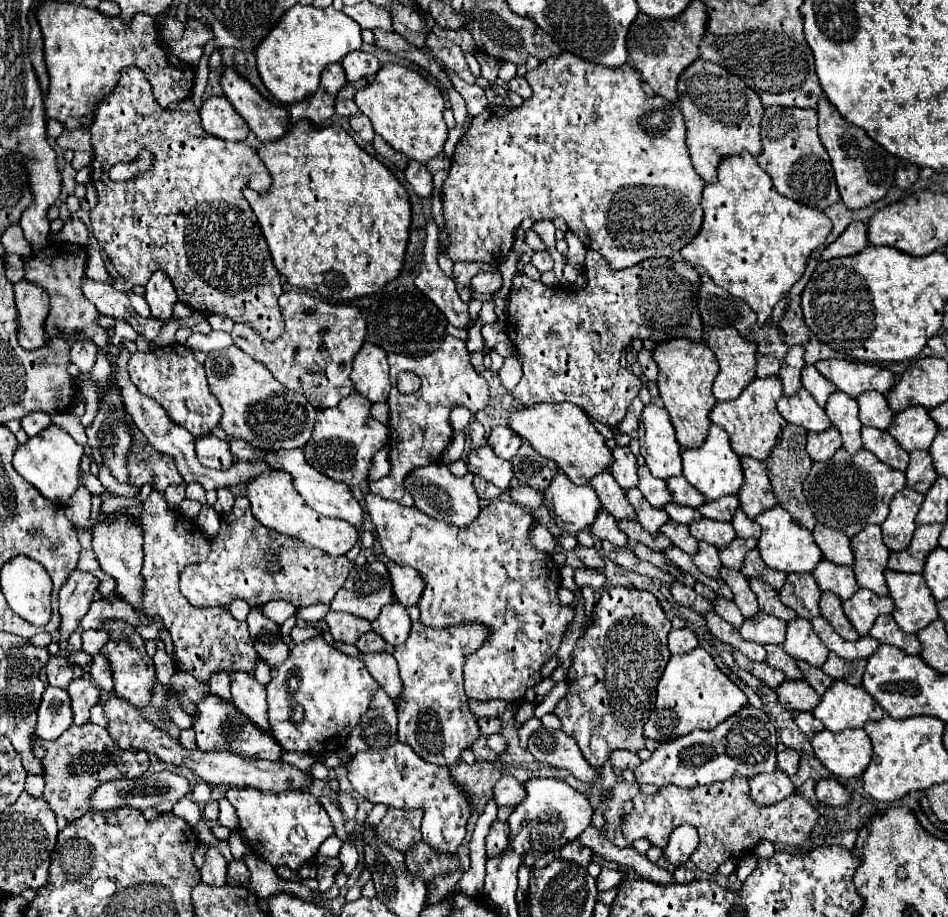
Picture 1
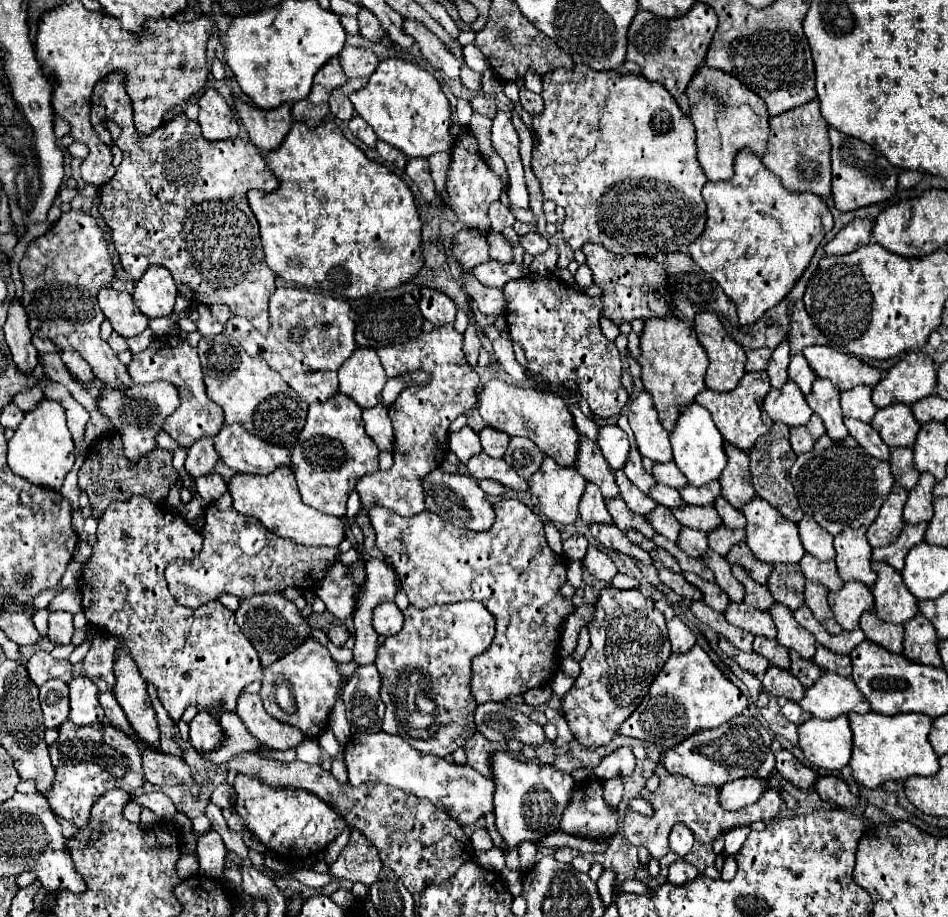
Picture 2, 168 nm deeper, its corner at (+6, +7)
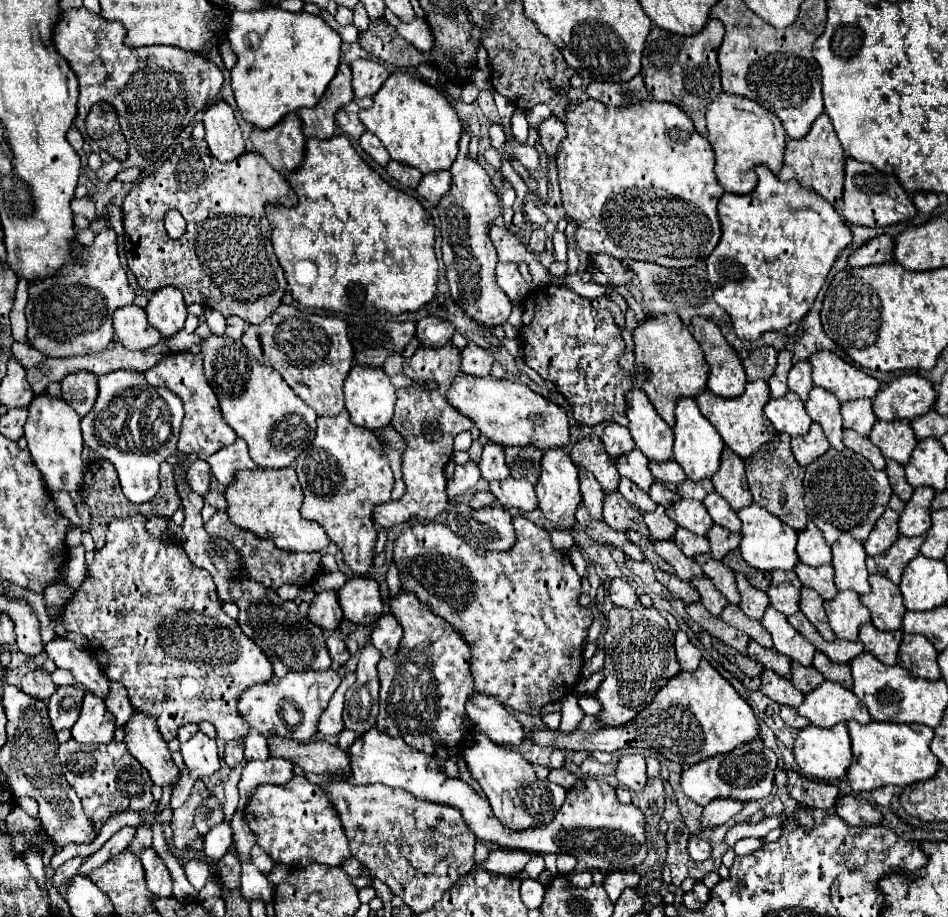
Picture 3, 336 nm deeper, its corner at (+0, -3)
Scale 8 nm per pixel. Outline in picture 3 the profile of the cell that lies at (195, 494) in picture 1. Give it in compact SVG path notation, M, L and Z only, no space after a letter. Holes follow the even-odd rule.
M149 518L149 520L145 522L145 530L147 530L147 534L151 534L151 536L159 536L165 528L169 528L169 524L171 524L171 520Z

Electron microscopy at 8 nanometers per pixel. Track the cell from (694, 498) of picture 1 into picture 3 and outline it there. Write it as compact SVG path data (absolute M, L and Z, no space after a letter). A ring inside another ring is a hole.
M671 458L671 460L665 460L665 462L651 462L649 460L649 470L653 474L655 480L661 480L661 482L671 482L671 484L681 484L687 476L685 472L679 468L679 464Z

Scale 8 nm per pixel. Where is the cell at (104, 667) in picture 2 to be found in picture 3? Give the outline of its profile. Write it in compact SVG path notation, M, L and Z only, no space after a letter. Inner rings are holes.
M109 682L109 696L105 698L105 706L115 716L117 728L123 728L133 714L131 702L127 700L127 692L125 692L123 684L119 684L119 682Z

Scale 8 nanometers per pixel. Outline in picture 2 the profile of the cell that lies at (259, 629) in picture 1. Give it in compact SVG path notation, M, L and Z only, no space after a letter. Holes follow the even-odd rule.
M259 594L249 600L241 600L241 606L235 614L237 614L237 624L241 632L255 646L263 668L273 664L277 658L293 652L311 634L307 620L301 618L295 604L283 598L281 594Z

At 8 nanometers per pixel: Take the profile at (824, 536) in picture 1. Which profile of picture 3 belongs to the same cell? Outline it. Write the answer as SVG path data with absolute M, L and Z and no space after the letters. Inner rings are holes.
M809 520L803 530L797 532L797 556L807 566L831 564L831 546L825 542L819 528Z

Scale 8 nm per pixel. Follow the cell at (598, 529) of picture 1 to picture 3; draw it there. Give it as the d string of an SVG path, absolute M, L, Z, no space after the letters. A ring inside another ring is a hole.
M579 468L579 484L581 484L581 498L585 508L589 510L591 518L595 520L603 520L601 516L601 508L603 508L603 490L599 486L599 482L591 476L591 472L587 472L585 468Z

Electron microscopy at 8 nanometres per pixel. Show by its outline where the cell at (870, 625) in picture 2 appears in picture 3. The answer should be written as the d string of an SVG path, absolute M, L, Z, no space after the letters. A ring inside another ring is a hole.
M863 624L859 628L859 640L865 646L865 652L871 652L877 660L887 666L897 664L897 650L901 644L901 630L895 632L881 632L873 624Z

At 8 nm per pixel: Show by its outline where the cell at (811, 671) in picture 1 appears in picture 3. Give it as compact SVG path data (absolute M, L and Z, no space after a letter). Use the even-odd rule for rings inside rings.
M791 662L791 682L797 690L803 694L811 692L811 688L817 688L823 682L823 674L817 672L813 666L801 666L799 662Z

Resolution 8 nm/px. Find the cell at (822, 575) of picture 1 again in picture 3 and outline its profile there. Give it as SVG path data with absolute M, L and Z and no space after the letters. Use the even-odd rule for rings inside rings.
M795 564L793 570L799 576L801 584L813 588L821 598L831 600L837 594L835 584L833 584L833 568L831 566L813 568L813 566L807 566L807 564Z

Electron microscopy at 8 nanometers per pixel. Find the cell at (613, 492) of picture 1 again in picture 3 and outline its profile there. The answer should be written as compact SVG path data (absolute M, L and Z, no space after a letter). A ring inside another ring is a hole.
M599 436L579 438L571 448L571 460L577 466L587 468L605 492L613 492L619 486L619 472L613 460L607 456Z

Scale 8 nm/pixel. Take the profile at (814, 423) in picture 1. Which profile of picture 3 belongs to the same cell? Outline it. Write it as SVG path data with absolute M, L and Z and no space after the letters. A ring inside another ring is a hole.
M787 392L783 398L771 398L765 406L765 416L777 432L787 432L791 438L807 434L813 422L795 392Z

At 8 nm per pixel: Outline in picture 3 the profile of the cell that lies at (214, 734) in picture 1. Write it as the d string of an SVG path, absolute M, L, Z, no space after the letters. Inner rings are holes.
M197 732L185 744L181 744L181 754L183 754L183 762L187 768L183 776L179 778L179 786L171 794L171 808L183 806L183 802L191 794L195 780L219 770L217 744L213 738L205 736L203 732Z

